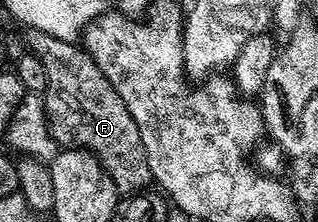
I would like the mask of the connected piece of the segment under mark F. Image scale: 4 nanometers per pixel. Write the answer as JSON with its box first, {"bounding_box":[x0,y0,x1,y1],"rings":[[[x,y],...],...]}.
{"bounding_box":[22,29,153,197],"rings":[[[31,29],[25,30],[22,38],[25,48],[31,55],[38,57],[42,69],[46,69],[48,88],[42,92],[42,98],[53,141],[64,149],[71,148],[75,144],[77,148],[93,155],[110,177],[110,181],[114,181],[117,192],[121,196],[127,197],[147,192],[153,186],[152,174],[150,165],[146,161],[146,149],[142,149],[142,136],[138,134],[138,125],[134,125],[134,117],[130,117],[126,105],[122,105],[122,97],[114,93],[110,81],[106,81],[98,65],[94,65],[88,51],[72,39],[59,39],[50,33]]]}

